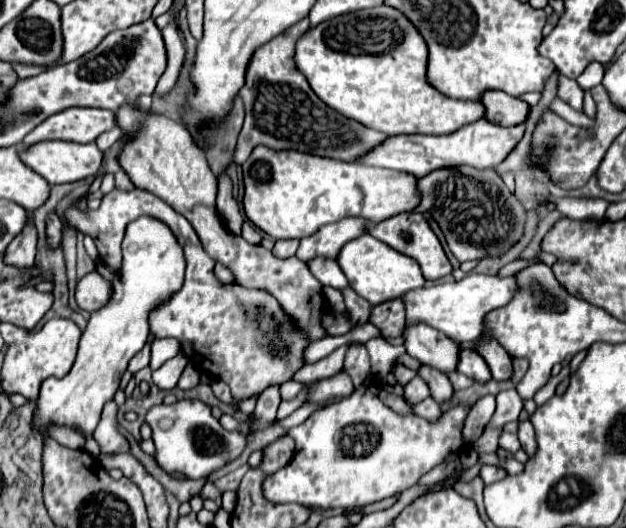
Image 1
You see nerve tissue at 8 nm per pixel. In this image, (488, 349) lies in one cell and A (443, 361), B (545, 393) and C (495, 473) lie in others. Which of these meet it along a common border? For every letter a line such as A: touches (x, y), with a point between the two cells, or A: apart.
A: apart
B: apart
C: apart

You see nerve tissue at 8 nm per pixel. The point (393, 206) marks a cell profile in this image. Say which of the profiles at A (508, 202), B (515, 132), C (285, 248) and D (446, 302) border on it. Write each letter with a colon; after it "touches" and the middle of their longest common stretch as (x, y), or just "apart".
A: touches (416, 195)
B: touches (387, 169)
C: touches (287, 238)
D: apart

